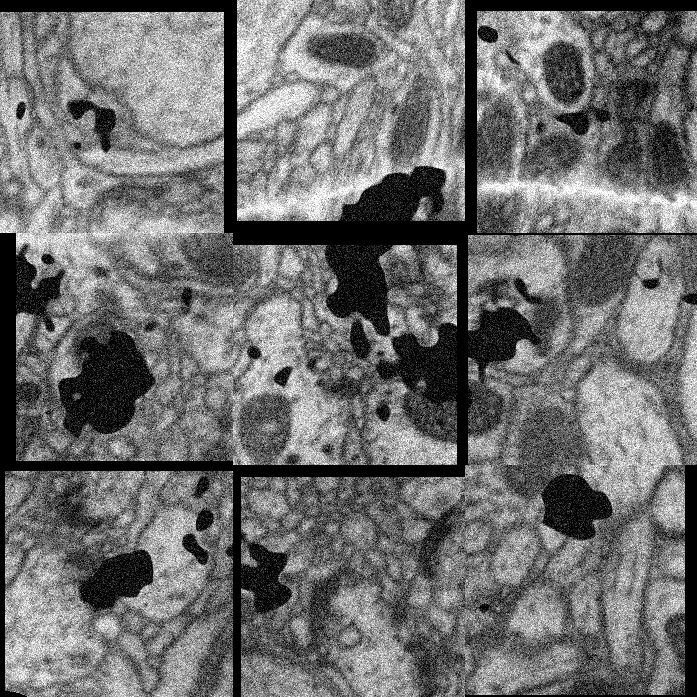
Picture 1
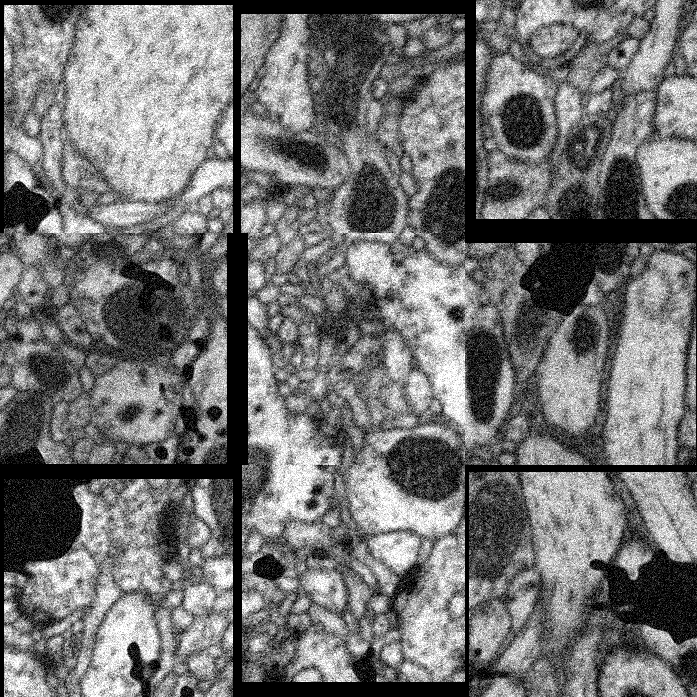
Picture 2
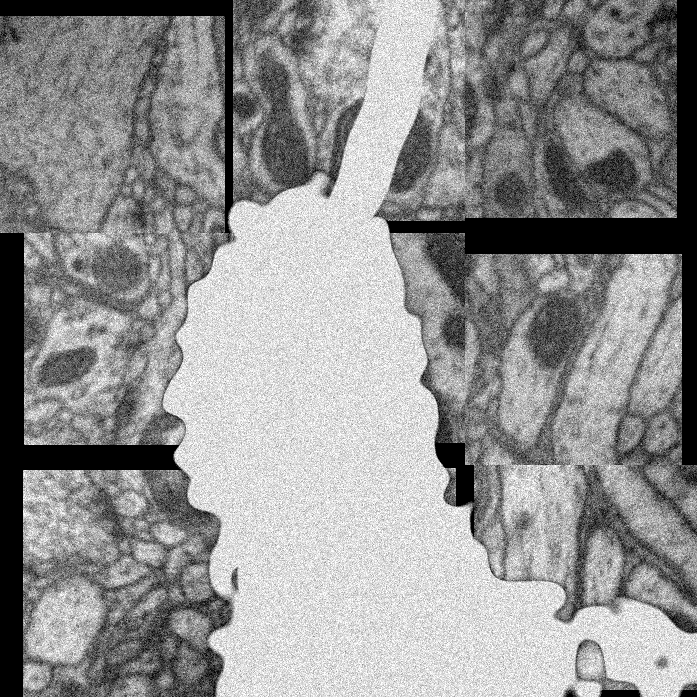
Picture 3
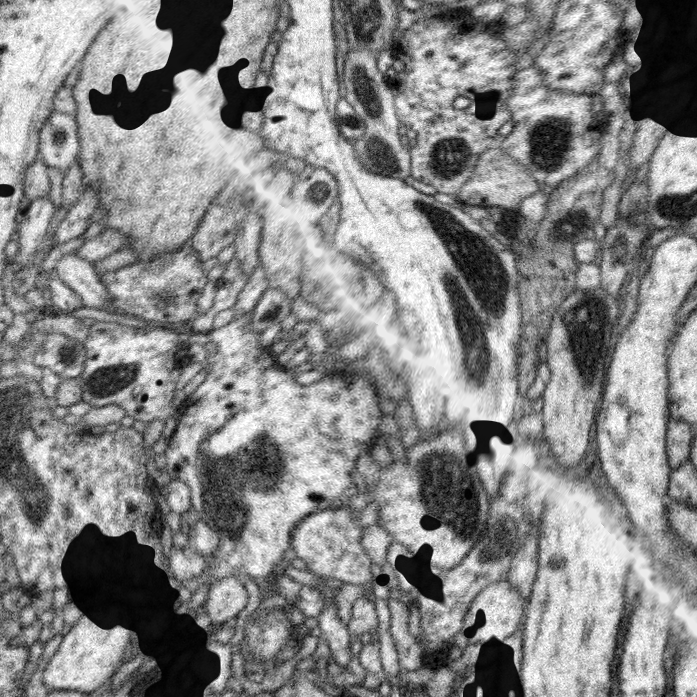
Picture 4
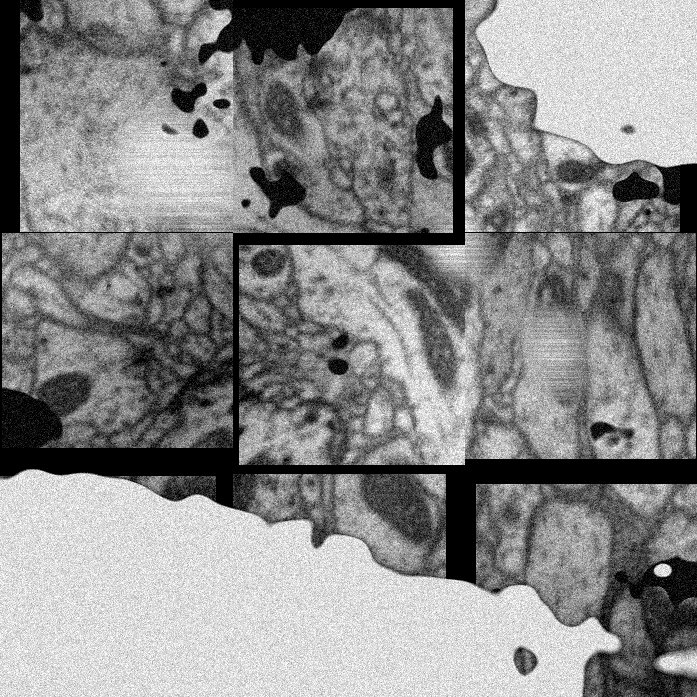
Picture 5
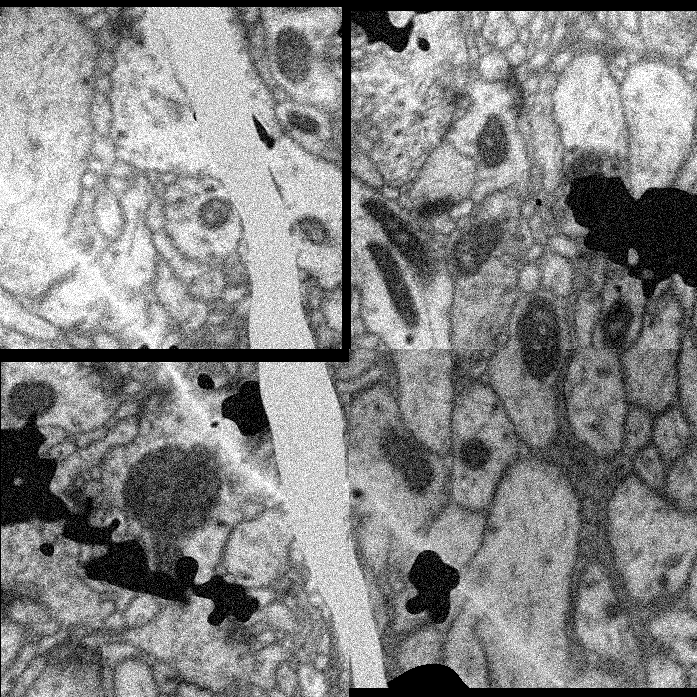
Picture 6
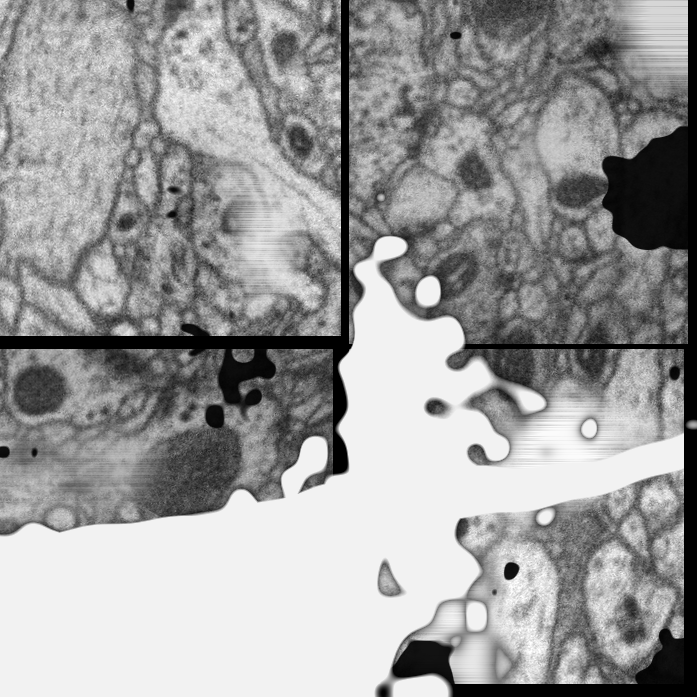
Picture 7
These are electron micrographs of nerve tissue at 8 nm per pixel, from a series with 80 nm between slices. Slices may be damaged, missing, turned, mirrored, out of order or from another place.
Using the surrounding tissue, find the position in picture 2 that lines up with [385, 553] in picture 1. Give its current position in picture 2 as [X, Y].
[348, 604]

